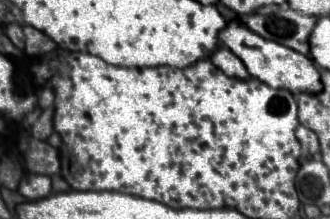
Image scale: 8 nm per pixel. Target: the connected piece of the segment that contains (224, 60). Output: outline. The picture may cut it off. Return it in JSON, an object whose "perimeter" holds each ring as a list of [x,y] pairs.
{"perimeter":[[[220,47],[212,57],[212,63],[216,63],[216,67],[220,67],[228,77],[234,77],[234,79],[250,79],[244,63],[228,49],[228,47]]]}

